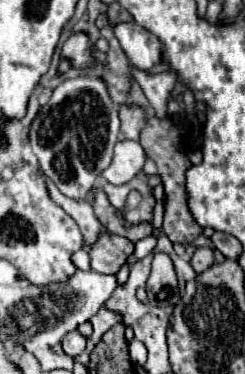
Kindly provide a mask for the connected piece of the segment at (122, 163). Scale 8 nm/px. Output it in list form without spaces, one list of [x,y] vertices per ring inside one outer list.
[[[122,140],[114,146],[112,162],[109,168],[102,172],[102,176],[111,184],[126,184],[142,170],[144,162],[146,154],[142,146],[134,140]]]

